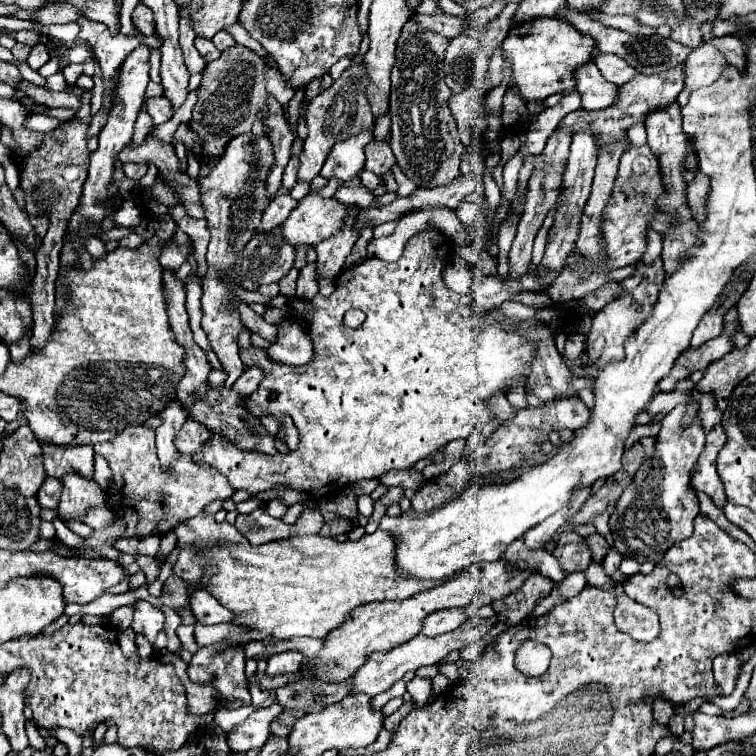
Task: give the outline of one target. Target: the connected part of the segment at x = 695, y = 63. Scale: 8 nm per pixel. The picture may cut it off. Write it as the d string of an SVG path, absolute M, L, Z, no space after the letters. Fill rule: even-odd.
M701 44L685 60L685 70L683 70L687 76L685 90L695 92L703 86L713 84L719 78L719 72L725 64L727 64L725 56L717 48L709 46L709 44Z

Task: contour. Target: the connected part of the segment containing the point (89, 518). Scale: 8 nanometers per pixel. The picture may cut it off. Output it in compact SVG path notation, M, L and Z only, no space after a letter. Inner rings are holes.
M89 508L87 516L83 516L83 522L87 526L91 526L93 530L101 530L107 526L107 522L113 520L113 512L111 510L103 510L103 508Z

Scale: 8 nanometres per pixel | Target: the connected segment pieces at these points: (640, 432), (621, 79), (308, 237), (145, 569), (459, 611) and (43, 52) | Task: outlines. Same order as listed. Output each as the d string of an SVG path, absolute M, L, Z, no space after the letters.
M635 426L633 430L631 430L631 434L629 434L629 438L627 438L627 444L625 444L625 448L629 448L629 446L633 446L639 438L643 438L643 436L649 436L651 434L651 426Z
M595 54L595 66L601 70L603 78L613 82L615 86L623 86L627 82L631 82L635 76L639 76L639 72L635 72L635 68L631 68L625 60L621 60L615 54Z
M307 194L289 214L289 218L281 224L281 234L291 246L313 244L317 246L321 240L329 238L343 226L343 218L347 216L347 206L333 200L321 198L317 194Z
M139 555L136 563L139 565L140 570L145 574L147 583L150 584L157 580L161 569L153 557Z
M451 608L451 610L435 612L435 614L427 616L427 620L423 620L421 634L435 638L439 634L453 632L453 628L459 628L459 624L463 624L463 620L465 620L463 608Z
M37 43L31 49L27 62L31 68L38 70L43 64L50 60L47 47L42 43Z

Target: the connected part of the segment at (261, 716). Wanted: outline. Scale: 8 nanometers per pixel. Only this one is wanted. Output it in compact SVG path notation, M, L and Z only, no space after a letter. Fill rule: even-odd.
M273 704L269 708L261 708L251 712L241 724L237 724L231 732L225 734L227 746L231 752L247 752L251 748L261 748L271 736L269 724L283 712L283 706Z

